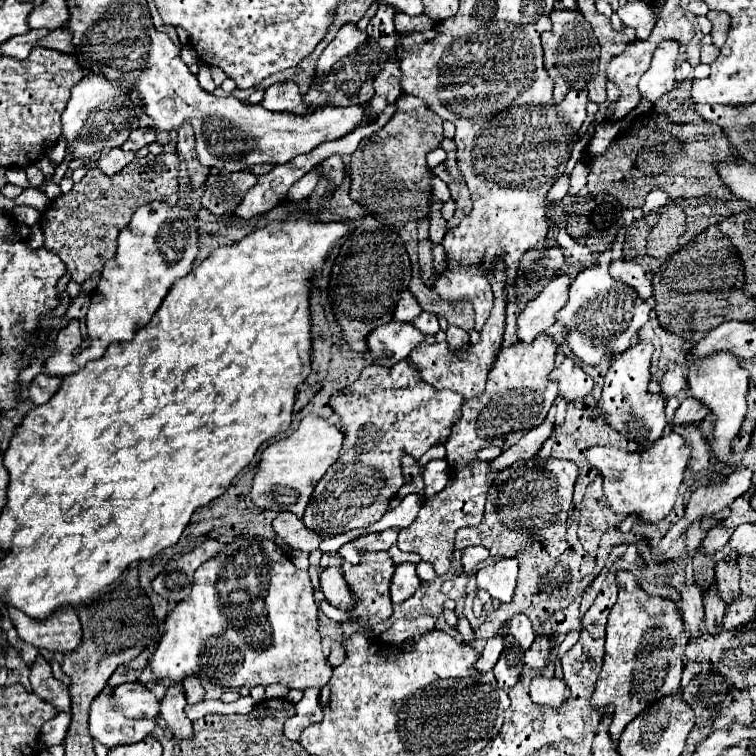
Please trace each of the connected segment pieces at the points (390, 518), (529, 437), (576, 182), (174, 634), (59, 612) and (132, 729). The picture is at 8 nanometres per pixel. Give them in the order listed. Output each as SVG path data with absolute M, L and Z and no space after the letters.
M407 495L397 507L389 509L389 511L387 511L377 523L373 523L371 527L349 531L349 533L347 533L347 541L357 539L357 537L361 537L361 535L365 535L365 533L381 533L381 531L393 529L393 527L399 527L399 529L409 527L409 525L415 521L421 503L423 503L423 497L421 497L421 495Z
M545 419L539 427L531 429L527 435L523 435L523 439L517 445L509 447L495 461L491 461L491 471L501 471L501 469L513 465L515 461L521 461L521 459L527 461L527 459L535 457L535 453L541 449L541 445L551 437L553 427L555 427L553 421Z
M579 161L577 167L575 167L573 173L571 173L571 189L569 189L569 193L577 195L577 193L587 185L587 175L589 175L587 161Z
M249 535L239 537L195 571L191 595L179 601L165 619L161 643L149 663L151 671L167 685L181 683L187 675L193 675L231 689L267 687L271 683L281 683L291 689L321 689L331 679L333 667L321 649L317 625L319 607L313 593L309 571L297 569L275 541Z
M71 605L55 609L43 623L27 619L21 611L7 607L7 613L25 643L53 653L69 653L81 645L81 623Z
M105 687L91 703L91 719L89 719L89 733L99 743L111 747L137 743L153 733L156 719L129 719L123 711L115 709L111 703L113 687Z

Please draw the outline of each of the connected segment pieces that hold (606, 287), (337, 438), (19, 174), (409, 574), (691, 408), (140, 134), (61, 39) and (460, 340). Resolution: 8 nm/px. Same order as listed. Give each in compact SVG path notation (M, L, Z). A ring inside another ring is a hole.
M601 253L591 269L581 271L571 289L567 305L557 313L557 321L569 327L567 345L569 349L589 365L599 365L603 357L625 351L637 331L649 321L649 305L635 293L633 287L615 281L609 273L609 253Z
M307 415L291 435L271 443L263 451L259 469L251 487L253 503L259 505L261 509L289 511L301 519L313 495L315 485L327 473L327 469L339 459L341 447L343 447L341 427L331 425L329 421L317 415Z
M7 169L7 181L19 187L29 187L29 181L25 177L25 169Z
M413 563L397 565L393 581L391 581L391 599L393 599L393 603L407 601L419 589L419 585L421 585L421 581L415 573Z
M685 399L681 403L681 407L677 409L675 417L673 417L673 423L677 425L687 425L687 423L699 423L703 421L711 411L707 411L707 407L703 403L699 403L697 399Z
M137 129L131 133L129 141L121 147L121 149L129 149L129 151L139 151L145 145L151 145L155 141L155 131L153 129Z
M67 27L51 31L47 37L43 37L39 41L39 45L47 47L47 49L63 51L63 53L73 53L73 49L75 49L75 47L71 47L71 31L67 31Z
M447 329L447 343L451 351L457 351L459 347L469 343L469 333L463 329Z

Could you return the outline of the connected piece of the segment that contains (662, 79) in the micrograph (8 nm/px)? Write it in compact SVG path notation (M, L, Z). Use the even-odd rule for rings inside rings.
M665 41L659 47L661 49L655 51L653 55L651 69L639 81L641 102L631 112L633 118L649 112L653 103L661 95L669 93L675 87L675 67L677 67L677 57L679 57L679 45L673 41Z

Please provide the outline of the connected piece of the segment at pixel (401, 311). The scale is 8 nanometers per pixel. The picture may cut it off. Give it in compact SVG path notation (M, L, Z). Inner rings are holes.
M405 291L397 303L393 319L395 321L413 321L419 313L421 313L421 307L419 307L415 295L411 295L411 291Z

